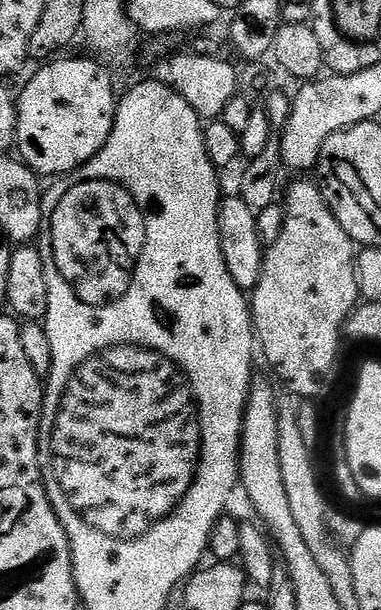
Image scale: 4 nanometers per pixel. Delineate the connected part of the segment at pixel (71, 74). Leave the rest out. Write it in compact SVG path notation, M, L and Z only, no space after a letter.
M60 60L41 64L16 103L19 160L44 179L59 179L96 157L116 124L118 93L112 90L111 75L92 61Z

